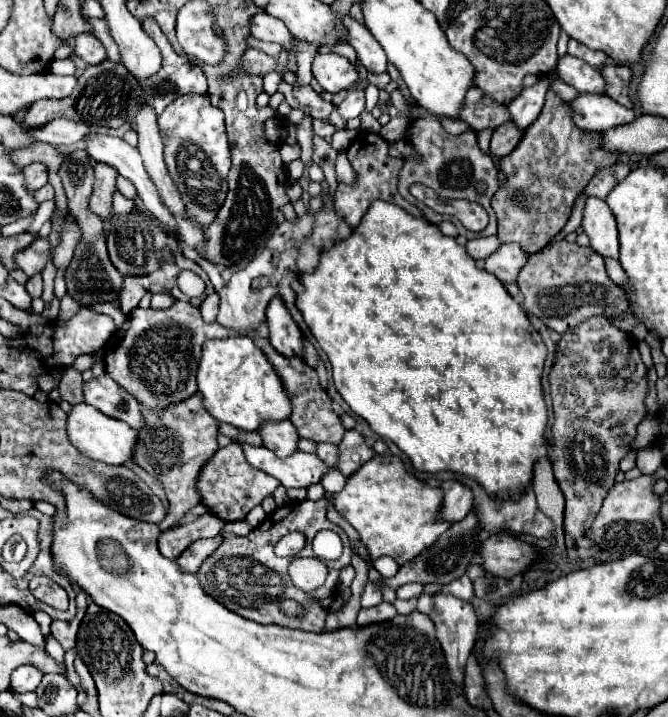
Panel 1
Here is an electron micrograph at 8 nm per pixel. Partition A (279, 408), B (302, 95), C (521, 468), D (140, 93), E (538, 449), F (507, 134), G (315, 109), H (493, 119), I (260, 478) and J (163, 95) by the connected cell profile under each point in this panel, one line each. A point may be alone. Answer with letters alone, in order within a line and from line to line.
A
B G
C E
D J
F
H
I

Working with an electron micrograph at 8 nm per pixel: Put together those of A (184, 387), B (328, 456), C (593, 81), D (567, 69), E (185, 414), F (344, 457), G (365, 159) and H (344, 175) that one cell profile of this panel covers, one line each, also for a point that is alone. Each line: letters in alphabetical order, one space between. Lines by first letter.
A
B
C D
E
F
G
H

